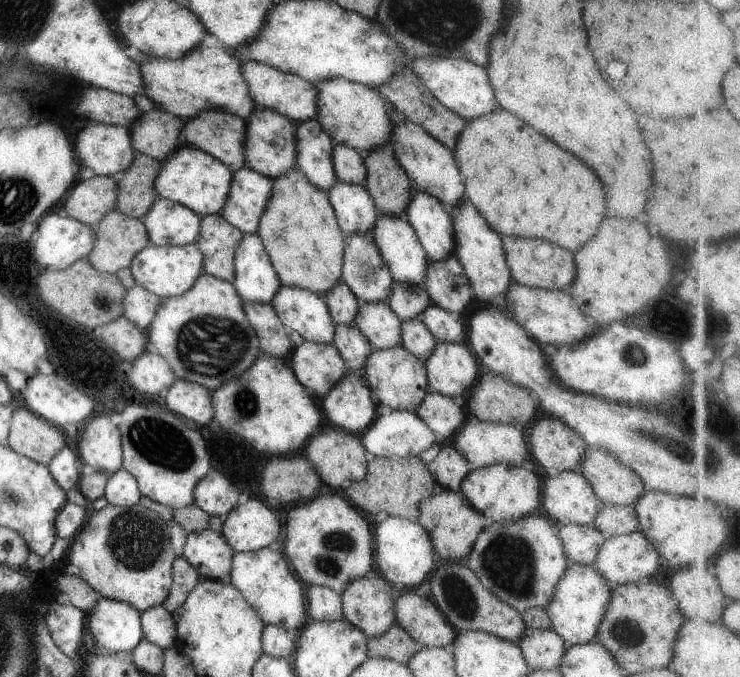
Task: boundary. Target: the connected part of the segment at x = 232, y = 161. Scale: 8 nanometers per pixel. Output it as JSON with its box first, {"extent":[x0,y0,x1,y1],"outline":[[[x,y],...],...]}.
{"extent":[182,110,246,172],"outline":[[[202,110],[194,118],[184,122],[182,137],[186,144],[207,152],[216,160],[220,160],[233,172],[246,164],[244,142],[246,142],[246,123],[236,114],[228,114],[224,110]]]}

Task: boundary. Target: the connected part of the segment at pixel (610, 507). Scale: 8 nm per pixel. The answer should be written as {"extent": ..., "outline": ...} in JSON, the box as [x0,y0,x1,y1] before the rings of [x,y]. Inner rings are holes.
{"extent":[592,504,639,539],"outline":[[[604,504],[596,520],[592,522],[592,527],[602,532],[607,539],[639,530],[638,517],[633,505],[618,504]]]}

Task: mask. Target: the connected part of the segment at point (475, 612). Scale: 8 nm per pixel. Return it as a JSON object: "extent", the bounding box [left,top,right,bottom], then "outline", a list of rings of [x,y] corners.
{"extent":[429,562,527,643],"outline":[[[440,562],[429,579],[432,598],[434,598],[436,606],[458,632],[482,630],[489,635],[494,634],[498,638],[504,638],[504,640],[510,640],[514,643],[520,641],[520,638],[526,634],[527,624],[521,613],[512,608],[510,604],[502,602],[498,596],[494,596],[464,563]]]}

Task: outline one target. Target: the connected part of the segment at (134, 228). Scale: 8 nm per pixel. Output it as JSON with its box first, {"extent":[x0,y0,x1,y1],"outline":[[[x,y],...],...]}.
{"extent":[86,209,149,274],"outline":[[[117,209],[108,212],[100,224],[95,228],[96,240],[94,240],[94,248],[86,257],[88,262],[98,270],[106,274],[114,274],[123,268],[130,267],[132,258],[144,250],[149,245],[148,232],[141,219],[129,217],[122,214]]]}

